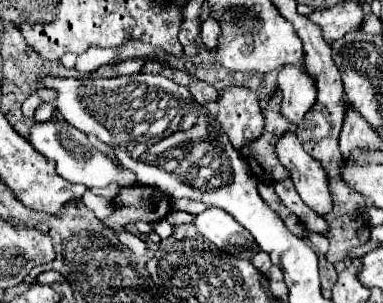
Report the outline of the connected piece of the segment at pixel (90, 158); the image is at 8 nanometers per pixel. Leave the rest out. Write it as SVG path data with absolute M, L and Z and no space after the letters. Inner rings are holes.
M66 121L36 123L30 129L28 141L36 147L36 151L42 151L44 157L56 161L56 171L60 173L60 177L64 177L70 183L82 183L88 189L92 189L92 187L102 189L102 187L106 187L110 183L118 183L120 187L136 187L138 185L138 179L136 179L136 175L132 171L128 171L120 163L112 161L102 151L94 149L90 145L88 137L82 131L78 131L76 127L70 127Z

